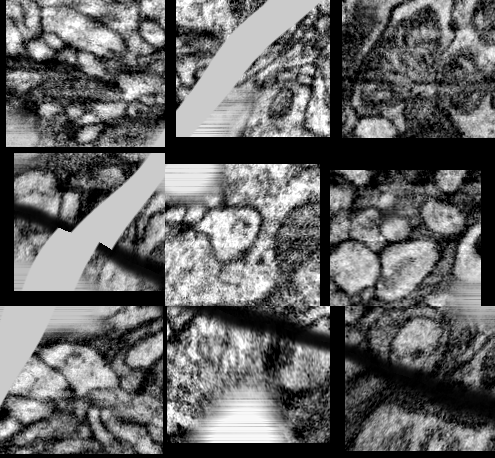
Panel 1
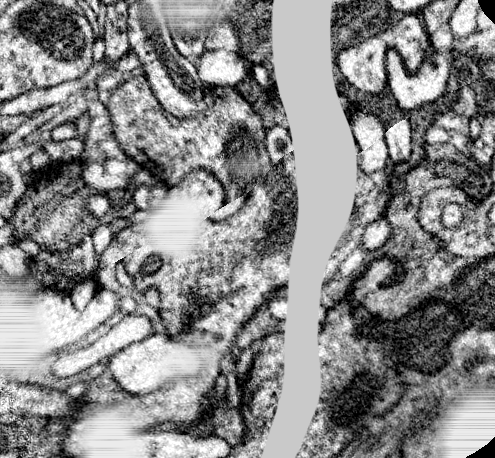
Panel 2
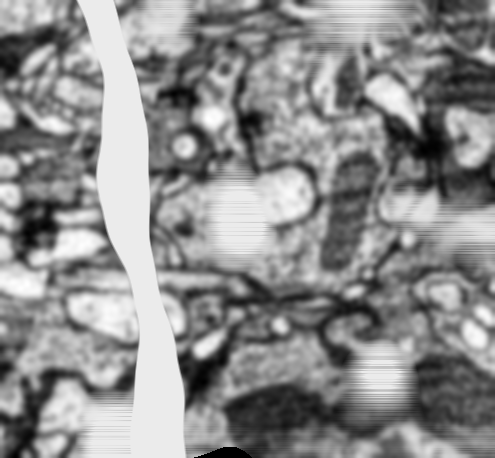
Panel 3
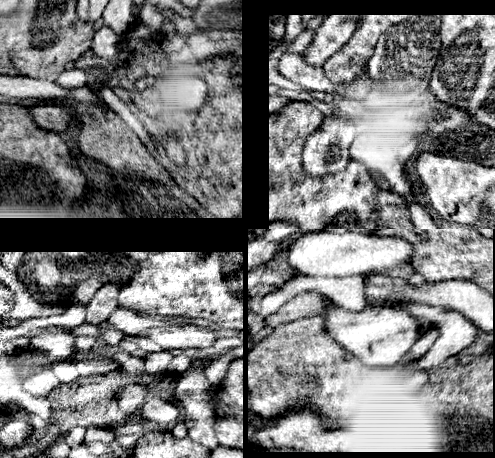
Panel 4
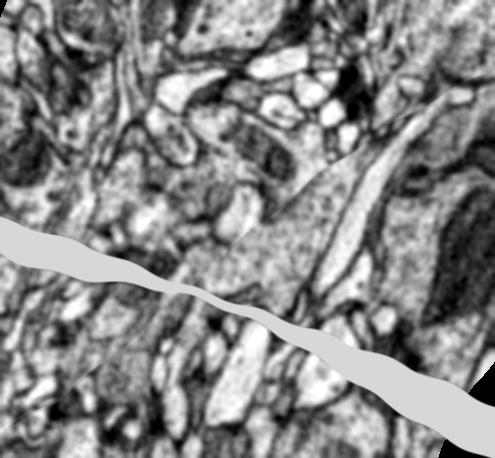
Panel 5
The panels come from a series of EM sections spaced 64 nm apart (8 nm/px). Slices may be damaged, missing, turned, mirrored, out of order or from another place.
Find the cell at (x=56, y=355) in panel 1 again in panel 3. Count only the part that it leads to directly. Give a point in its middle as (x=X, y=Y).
(x=71, y=406)

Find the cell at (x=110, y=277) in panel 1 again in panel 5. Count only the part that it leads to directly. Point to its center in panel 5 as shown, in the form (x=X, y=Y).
(x=324, y=376)

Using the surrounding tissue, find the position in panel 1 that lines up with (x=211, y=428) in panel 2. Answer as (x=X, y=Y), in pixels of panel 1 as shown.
(x=119, y=366)

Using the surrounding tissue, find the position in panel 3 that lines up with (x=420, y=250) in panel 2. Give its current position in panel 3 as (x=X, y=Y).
(x=398, y=313)

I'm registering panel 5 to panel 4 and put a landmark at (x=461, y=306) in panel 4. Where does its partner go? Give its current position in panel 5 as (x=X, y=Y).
(x=328, y=285)

